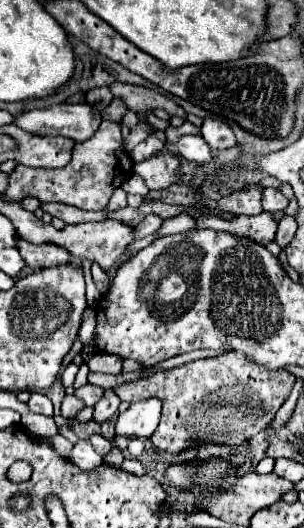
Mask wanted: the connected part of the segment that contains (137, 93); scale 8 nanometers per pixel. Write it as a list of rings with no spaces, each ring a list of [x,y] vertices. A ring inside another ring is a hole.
[[[111,83],[109,85],[113,97],[119,97],[125,101],[125,105],[131,109],[131,111],[151,111],[155,107],[161,107],[165,109],[169,115],[177,115],[177,117],[187,117],[185,109],[179,107],[173,99],[153,91],[153,89],[147,89],[147,87],[139,87],[139,85],[127,85],[127,83]]]

